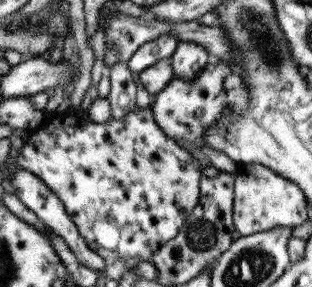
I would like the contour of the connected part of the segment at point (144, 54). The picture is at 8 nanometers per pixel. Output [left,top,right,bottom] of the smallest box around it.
[127,34,178,73]

